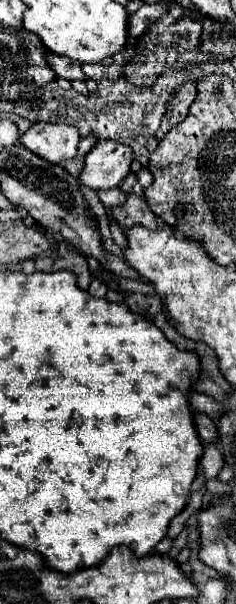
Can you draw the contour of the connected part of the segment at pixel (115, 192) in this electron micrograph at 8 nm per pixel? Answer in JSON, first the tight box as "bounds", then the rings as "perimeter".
{"bounds":[97,187,127,209],"perimeter":[[[117,187],[115,189],[107,189],[107,191],[97,191],[97,195],[99,195],[99,201],[103,203],[103,207],[107,207],[107,209],[111,209],[113,205],[119,205],[127,197]]]}

